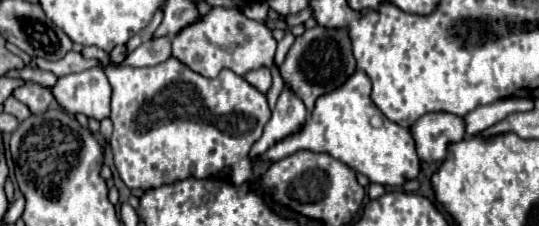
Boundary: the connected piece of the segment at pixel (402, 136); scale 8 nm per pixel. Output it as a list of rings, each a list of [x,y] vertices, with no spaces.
[[[356,70],[342,86],[338,86],[328,94],[322,94],[316,100],[316,106],[310,112],[304,126],[300,128],[300,132],[290,134],[280,142],[276,142],[274,146],[270,146],[260,156],[260,160],[270,164],[298,150],[314,150],[314,152],[328,152],[336,160],[350,166],[354,172],[360,172],[368,176],[370,182],[382,186],[402,186],[406,180],[416,178],[420,160],[416,158],[410,132],[390,122],[370,100],[370,92],[372,92],[370,78],[364,72]]]

